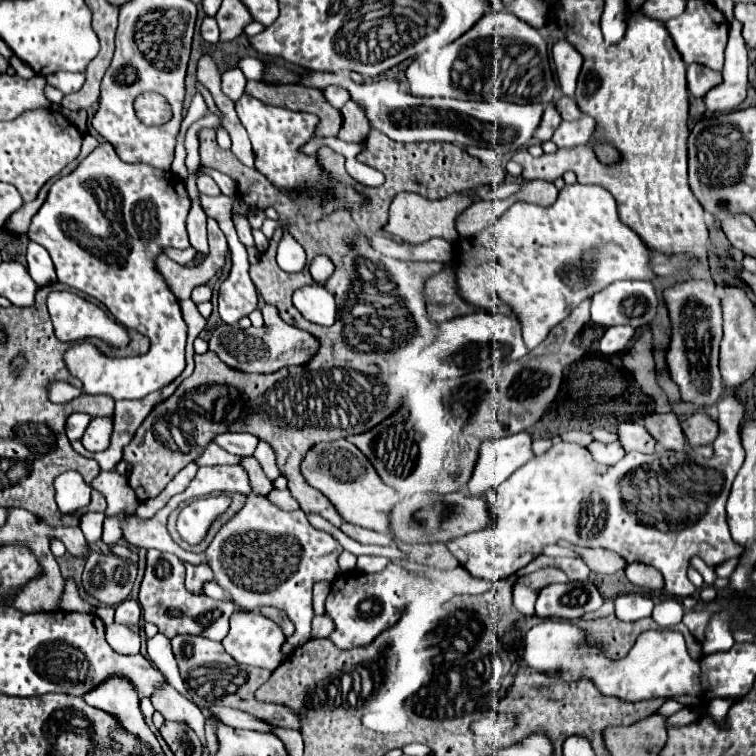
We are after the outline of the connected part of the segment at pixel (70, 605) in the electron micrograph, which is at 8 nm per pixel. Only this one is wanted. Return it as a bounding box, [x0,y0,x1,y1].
[61,580,93,612]

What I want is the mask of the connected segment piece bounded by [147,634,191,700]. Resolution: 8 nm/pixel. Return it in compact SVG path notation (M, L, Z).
M155 634L153 638L149 638L149 640L147 640L147 654L149 654L151 662L165 674L167 682L169 682L177 692L181 692L185 698L191 700L191 696L185 694L187 690L185 690L185 686L183 686L183 682L181 682L181 676L179 676L175 658L173 658L173 652L171 652L169 638L163 636L163 634Z

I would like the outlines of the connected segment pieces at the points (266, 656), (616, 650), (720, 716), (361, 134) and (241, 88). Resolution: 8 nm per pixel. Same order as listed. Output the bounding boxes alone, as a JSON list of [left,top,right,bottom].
[[223,610,285,670],[571,614,657,660],[709,700,731,722],[338,100,369,142],[221,68,245,102]]

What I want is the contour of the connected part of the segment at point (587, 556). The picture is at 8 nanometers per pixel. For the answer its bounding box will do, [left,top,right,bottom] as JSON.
[579,548,625,574]

